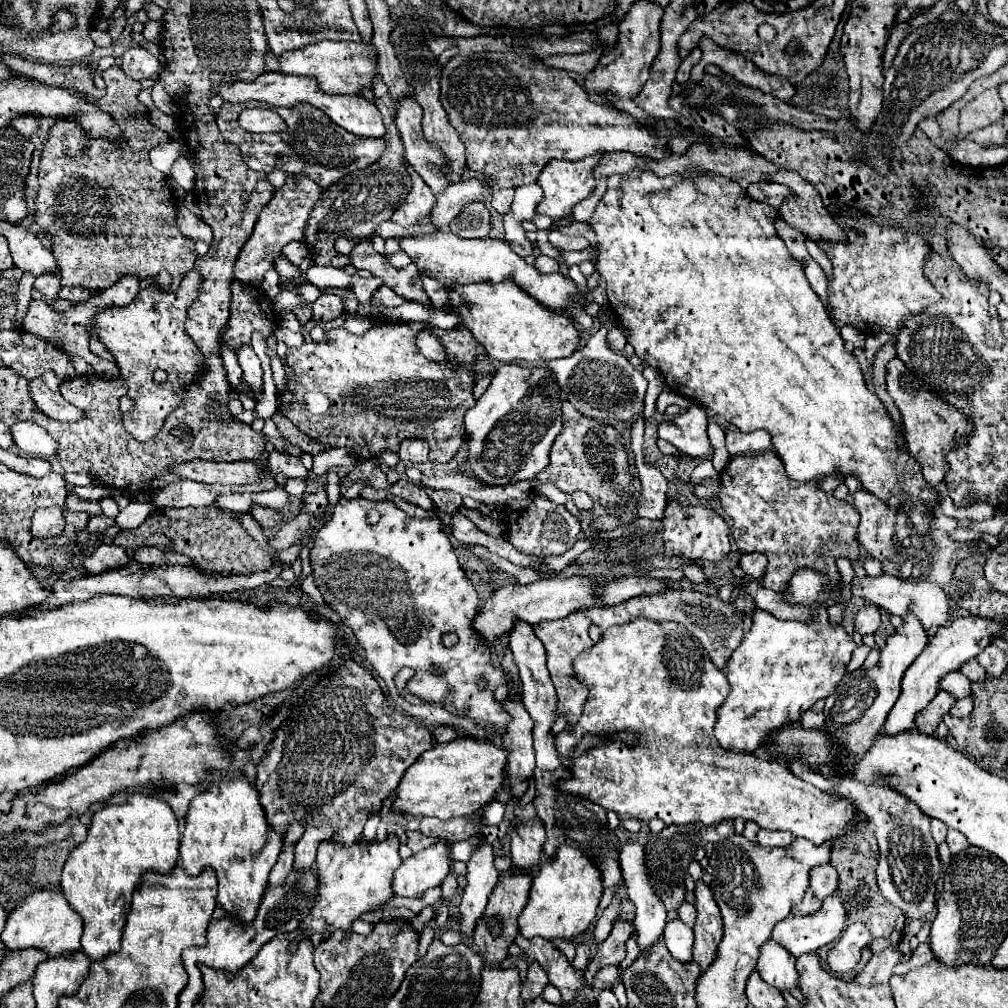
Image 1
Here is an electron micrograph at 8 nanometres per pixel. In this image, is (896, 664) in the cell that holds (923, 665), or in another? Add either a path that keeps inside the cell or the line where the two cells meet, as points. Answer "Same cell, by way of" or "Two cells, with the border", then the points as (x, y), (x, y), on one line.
Two cells, with the border (882, 730), (889, 711), (894, 707), (901, 694), (902, 676), (911, 666), (911, 663), (923, 652), (928, 641)

